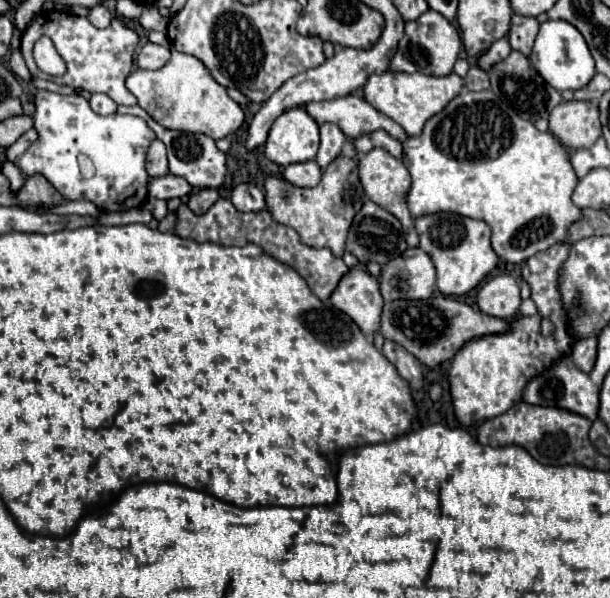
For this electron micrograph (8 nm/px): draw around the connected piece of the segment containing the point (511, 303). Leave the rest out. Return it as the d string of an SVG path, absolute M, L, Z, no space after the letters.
M509 274L493 276L479 286L477 306L483 314L511 320L515 318L519 304L521 304L519 286Z

